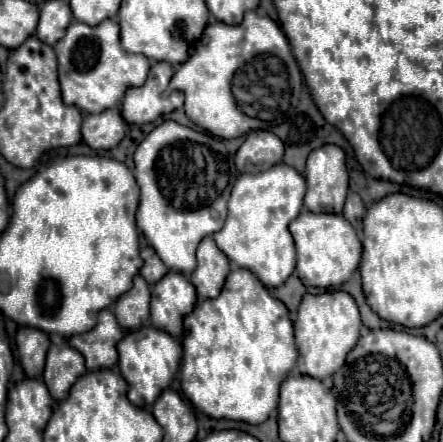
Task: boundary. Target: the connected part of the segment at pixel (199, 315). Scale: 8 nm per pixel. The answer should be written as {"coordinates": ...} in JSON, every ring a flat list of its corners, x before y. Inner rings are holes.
{"coordinates":[[247,269,231,271,221,295,205,301,203,305,199,303,195,311,185,317,181,387,195,409,213,419,233,419,251,425,263,423,277,407,277,387,283,383,295,361,297,347,287,307,279,299,271,297,263,283]]}

